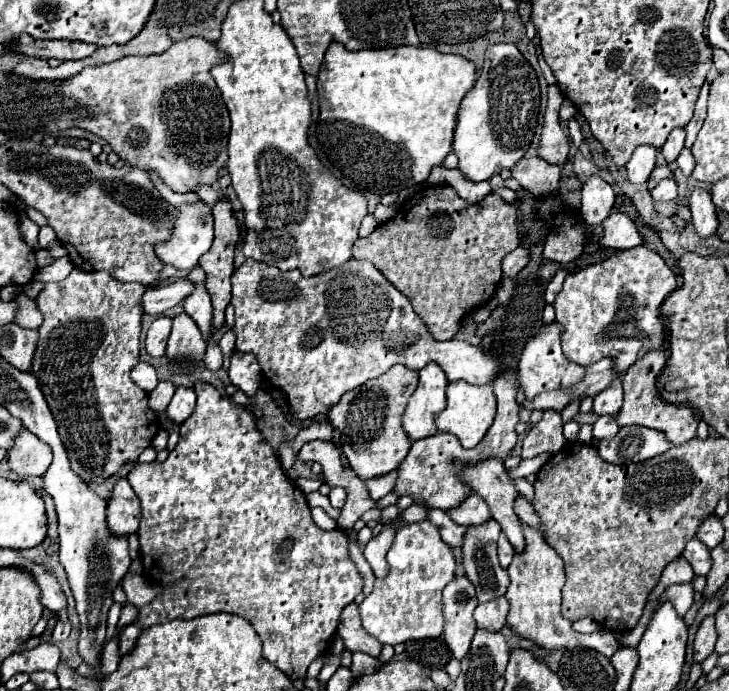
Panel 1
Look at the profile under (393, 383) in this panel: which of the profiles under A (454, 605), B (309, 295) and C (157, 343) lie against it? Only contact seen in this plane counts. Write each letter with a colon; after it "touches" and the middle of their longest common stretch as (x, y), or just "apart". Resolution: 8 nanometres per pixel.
A: apart
B: touches (371, 379)
C: apart

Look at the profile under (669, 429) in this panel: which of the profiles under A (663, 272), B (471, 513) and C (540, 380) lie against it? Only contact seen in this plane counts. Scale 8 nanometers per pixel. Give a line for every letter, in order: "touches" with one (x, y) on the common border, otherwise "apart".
A: touches (642, 357)
B: apart
C: apart

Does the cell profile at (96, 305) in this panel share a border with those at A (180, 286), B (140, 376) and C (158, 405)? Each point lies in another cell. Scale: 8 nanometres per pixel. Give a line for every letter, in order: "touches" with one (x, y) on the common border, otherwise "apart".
A: touches (139, 300)
B: touches (134, 381)
C: touches (150, 407)

